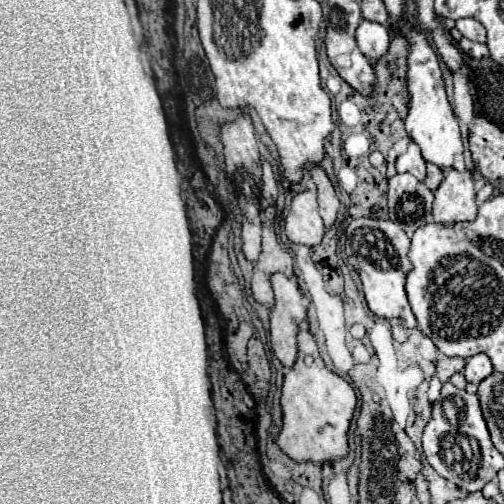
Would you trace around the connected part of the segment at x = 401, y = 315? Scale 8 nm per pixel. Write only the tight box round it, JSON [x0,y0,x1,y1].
[346,217,416,329]

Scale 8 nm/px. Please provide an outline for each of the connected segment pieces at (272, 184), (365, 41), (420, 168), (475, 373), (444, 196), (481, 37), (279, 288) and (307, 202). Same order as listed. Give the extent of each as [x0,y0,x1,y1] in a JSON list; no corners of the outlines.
[[262,163,278,205],[356,21,390,63],[396,141,426,181],[464,353,494,383],[432,169,476,223],[456,19,486,43],[270,273,306,369],[284,191,324,247]]

